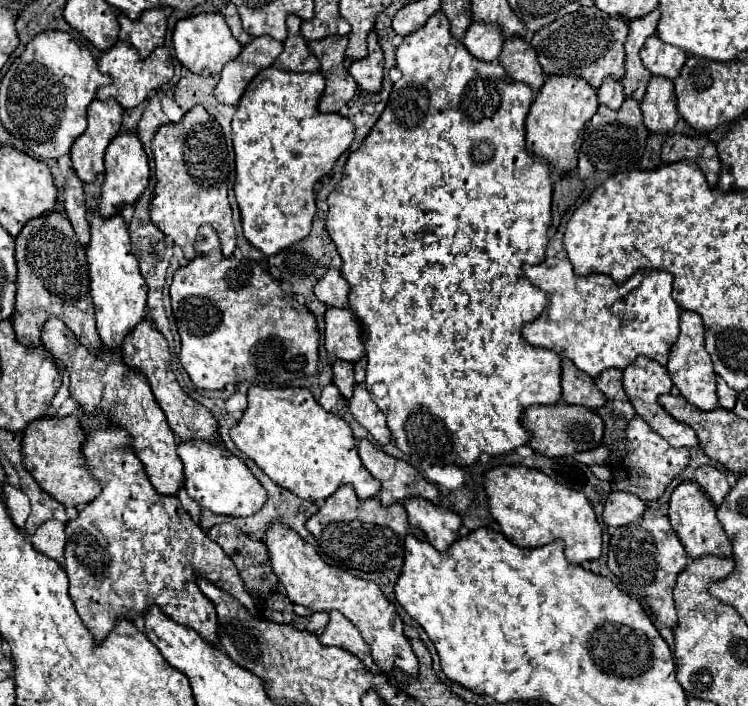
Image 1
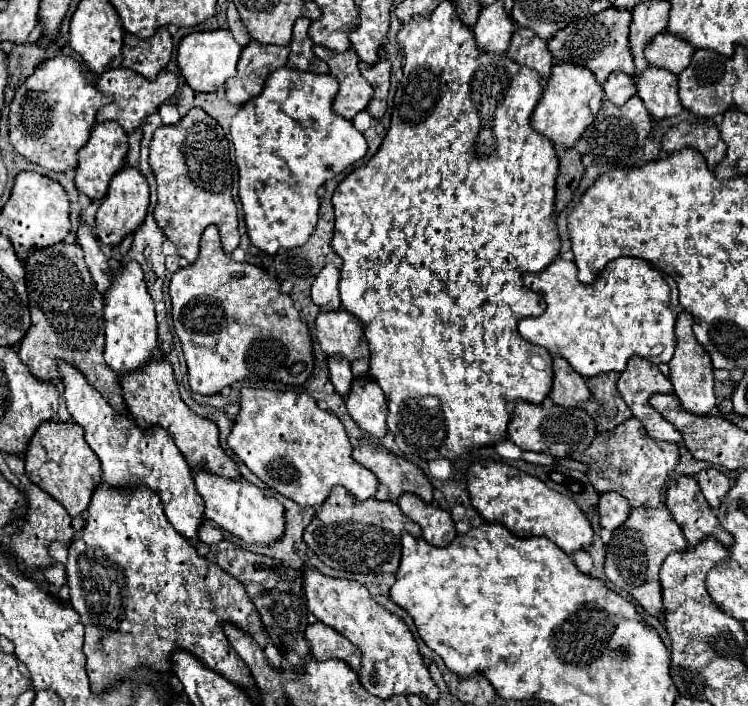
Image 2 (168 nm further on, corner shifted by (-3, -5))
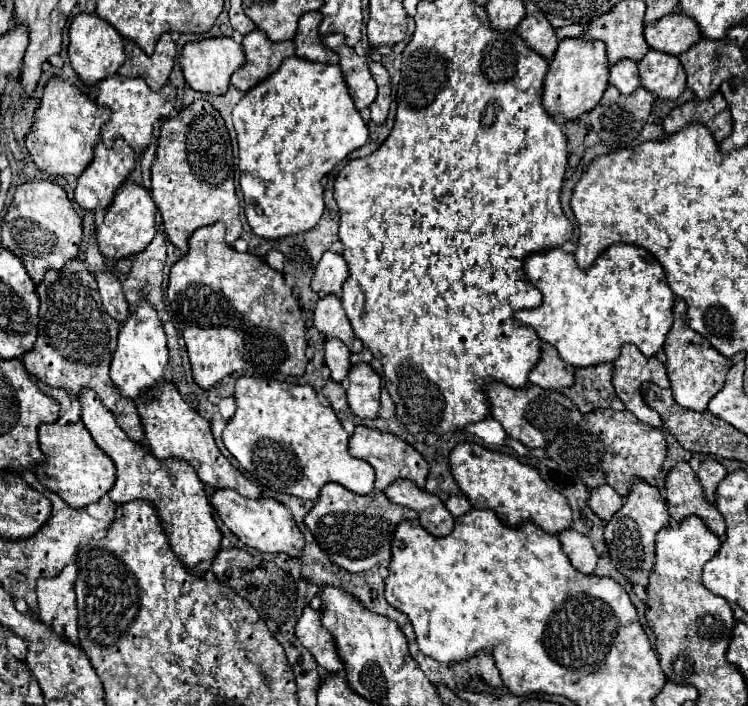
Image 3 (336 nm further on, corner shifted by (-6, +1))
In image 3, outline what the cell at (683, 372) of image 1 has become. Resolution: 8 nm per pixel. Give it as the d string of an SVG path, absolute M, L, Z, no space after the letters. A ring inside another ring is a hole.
M677 300L673 306L673 314L675 314L675 322L673 328L667 334L665 340L665 354L667 354L667 374L671 380L671 390L673 390L673 398L677 404L681 404L683 408L689 410L697 410L703 412L709 404L709 400L721 390L725 374L731 366L731 362L721 356L703 336L699 336L697 332L693 332L687 326L687 304L683 300Z

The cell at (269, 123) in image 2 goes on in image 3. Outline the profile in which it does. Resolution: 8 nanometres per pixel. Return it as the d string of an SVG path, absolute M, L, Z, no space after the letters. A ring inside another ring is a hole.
M297 56L287 58L275 74L251 88L237 102L233 124L239 141L239 184L245 200L245 216L251 230L265 240L279 240L311 230L323 214L323 176L369 140L369 130L355 110L339 66L307 62Z

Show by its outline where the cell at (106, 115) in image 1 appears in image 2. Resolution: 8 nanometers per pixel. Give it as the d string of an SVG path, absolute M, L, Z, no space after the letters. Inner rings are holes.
M112 122L94 126L88 144L84 148L80 148L80 152L78 152L78 160L80 160L78 168L76 168L76 188L78 188L78 192L88 196L94 202L100 202L106 196L108 184L114 178L114 174L124 168L126 152L128 152L128 136L126 136L124 130L120 130L120 126L116 126Z

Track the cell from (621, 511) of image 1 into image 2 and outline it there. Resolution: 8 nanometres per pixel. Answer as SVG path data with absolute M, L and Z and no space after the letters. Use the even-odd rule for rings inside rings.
M602 494L598 500L598 516L600 516L600 526L606 530L616 530L630 514L628 502L620 498L620 494Z

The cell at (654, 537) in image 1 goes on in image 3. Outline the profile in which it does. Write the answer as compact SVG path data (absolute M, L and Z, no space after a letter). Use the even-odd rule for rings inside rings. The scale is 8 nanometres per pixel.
M637 480L625 498L623 508L607 522L605 526L605 542L611 554L611 560L617 562L621 574L631 582L647 588L647 578L651 576L651 568L655 564L655 536L657 532L669 524L671 516L667 510L667 502L661 492L647 484L645 480Z

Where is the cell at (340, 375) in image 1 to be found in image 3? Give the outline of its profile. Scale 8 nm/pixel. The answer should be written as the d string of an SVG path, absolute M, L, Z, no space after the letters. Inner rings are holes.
M327 340L325 342L325 364L331 370L331 380L343 382L351 370L349 362L349 348L343 346L339 340Z

